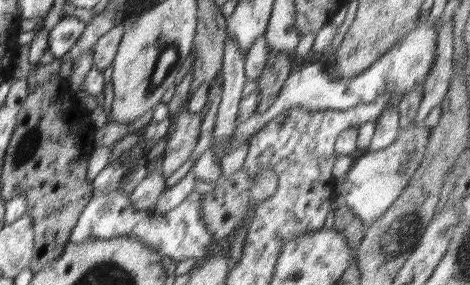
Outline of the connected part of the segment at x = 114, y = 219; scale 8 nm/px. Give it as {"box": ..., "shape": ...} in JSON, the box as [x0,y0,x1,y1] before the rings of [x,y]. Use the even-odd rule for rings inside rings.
{"box":[68,189,214,265],"shape":[[[197,189],[192,191],[179,206],[158,215],[151,214],[150,211],[135,210],[130,204],[129,196],[130,194],[125,194],[121,190],[108,194],[93,194],[91,201],[79,215],[68,242],[79,244],[88,238],[107,240],[114,236],[132,236],[144,242],[149,248],[157,250],[162,257],[169,256],[176,265],[185,258],[200,261],[214,247],[212,234],[206,229],[201,218],[202,195]]]}

